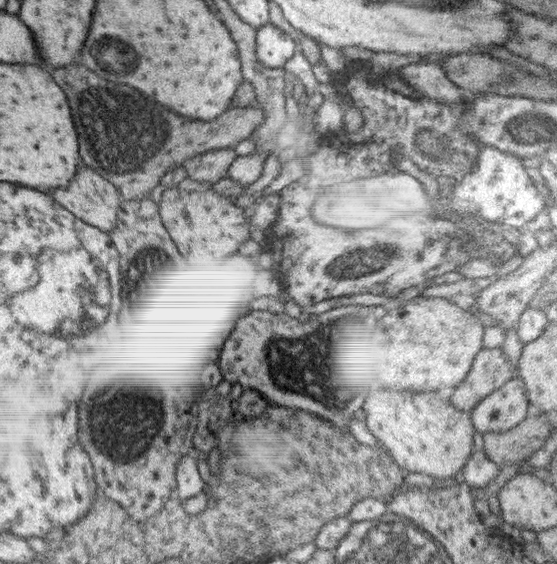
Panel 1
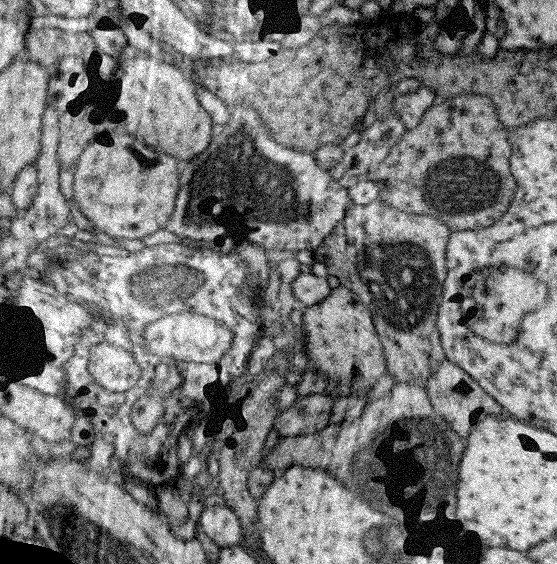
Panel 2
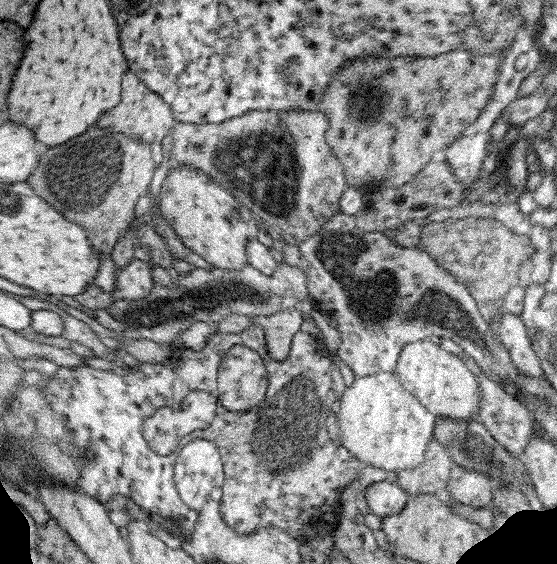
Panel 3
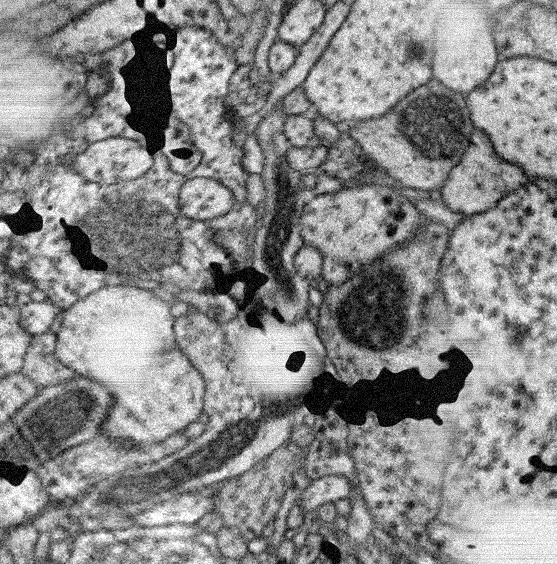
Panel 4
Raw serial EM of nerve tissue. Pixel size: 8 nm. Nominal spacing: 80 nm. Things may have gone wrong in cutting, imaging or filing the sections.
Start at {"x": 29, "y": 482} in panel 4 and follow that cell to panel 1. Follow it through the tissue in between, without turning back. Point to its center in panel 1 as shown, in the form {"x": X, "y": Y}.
{"x": 523, "y": 503}

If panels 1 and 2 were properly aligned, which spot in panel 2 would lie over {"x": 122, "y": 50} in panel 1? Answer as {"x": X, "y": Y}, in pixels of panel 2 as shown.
{"x": 378, "y": 550}

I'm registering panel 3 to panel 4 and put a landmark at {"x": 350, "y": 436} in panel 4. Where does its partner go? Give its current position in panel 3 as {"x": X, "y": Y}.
{"x": 403, "y": 178}

